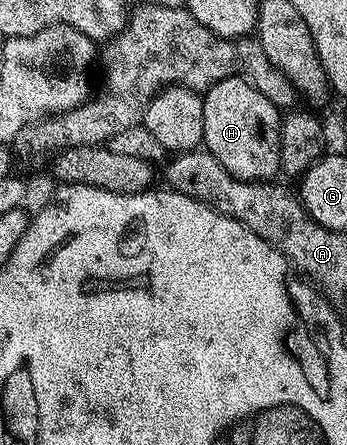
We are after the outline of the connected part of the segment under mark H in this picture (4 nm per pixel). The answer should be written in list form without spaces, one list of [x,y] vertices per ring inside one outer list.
[[[230,77],[206,90],[203,97],[205,131],[203,145],[237,181],[266,182],[279,168],[280,110],[265,95],[241,77]]]

